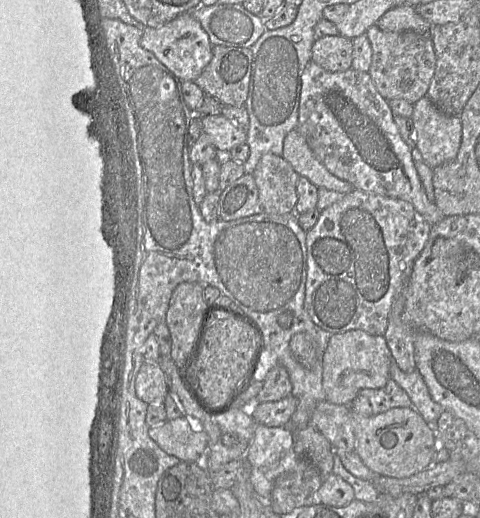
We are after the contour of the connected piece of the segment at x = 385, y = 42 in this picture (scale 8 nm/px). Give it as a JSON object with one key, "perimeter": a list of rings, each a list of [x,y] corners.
{"perimeter":[[[376,23],[365,34],[372,49],[368,73],[378,93],[387,101],[401,98],[411,104],[426,96],[436,67],[436,55],[430,36],[415,31],[383,31]]]}

